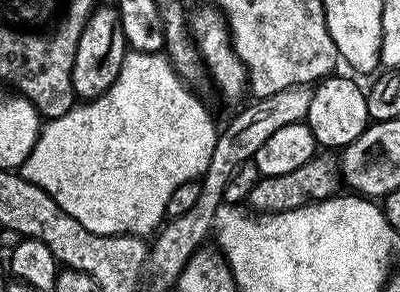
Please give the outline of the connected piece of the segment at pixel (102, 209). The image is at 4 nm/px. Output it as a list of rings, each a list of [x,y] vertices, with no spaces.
[[[129,50],[115,84],[111,84],[106,94],[82,101],[63,116],[50,118],[42,125],[35,148],[19,173],[31,184],[43,188],[87,232],[152,235],[166,217],[171,192],[181,184],[200,179],[207,164],[211,164],[211,152],[215,152],[219,126],[193,94],[196,93],[185,85],[164,53]]]

